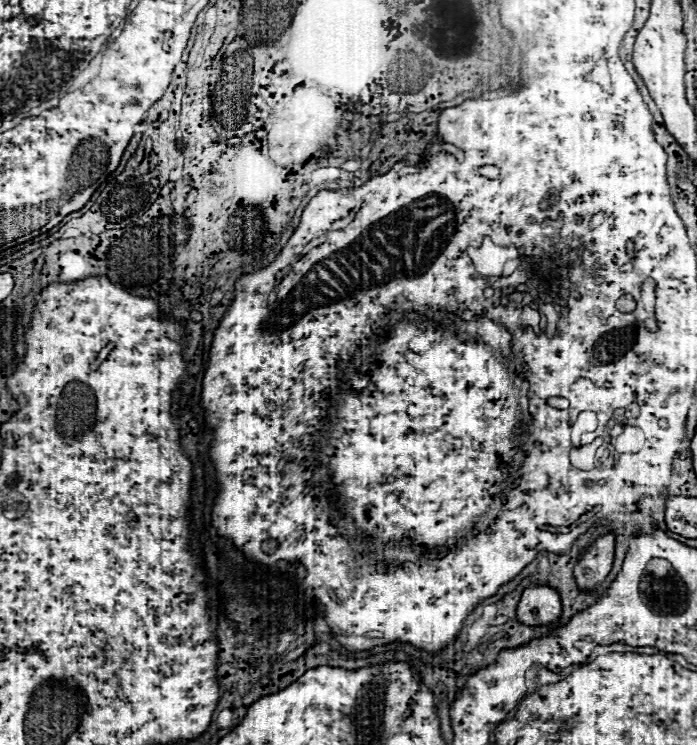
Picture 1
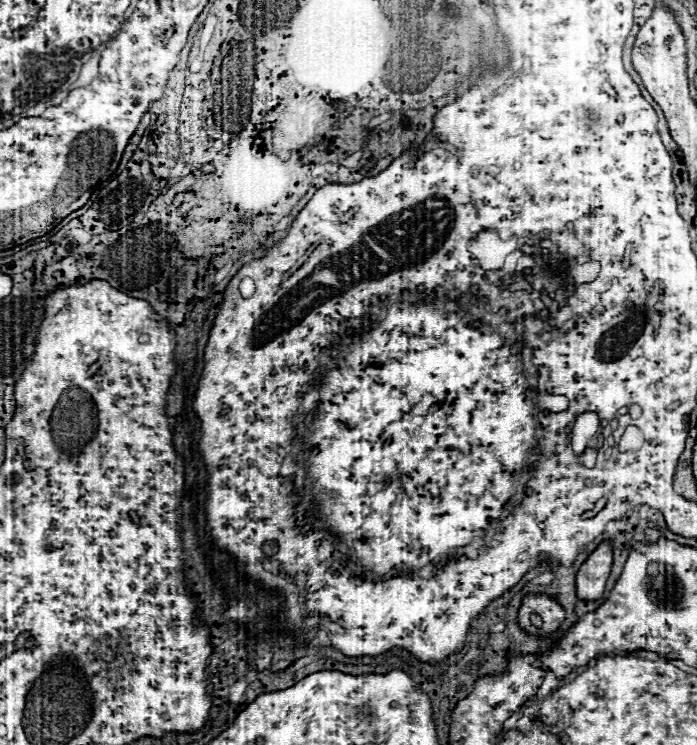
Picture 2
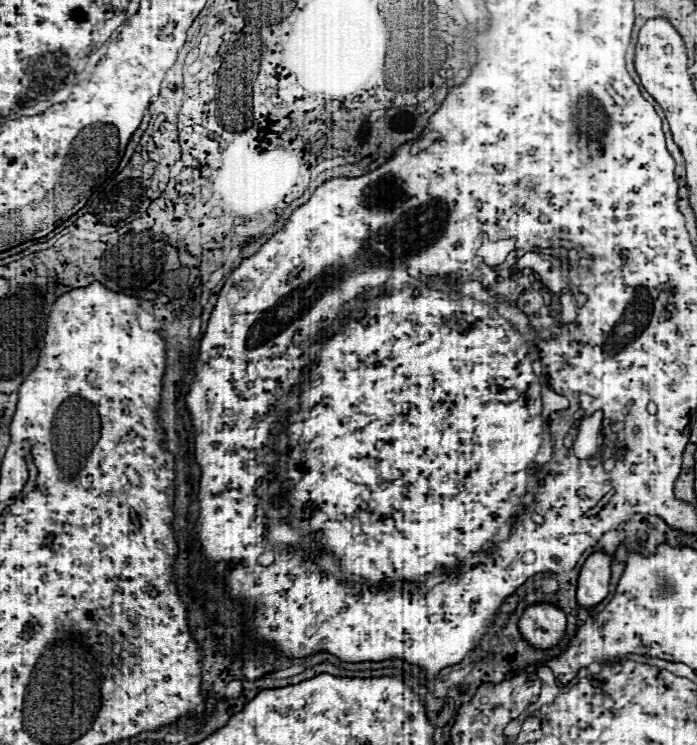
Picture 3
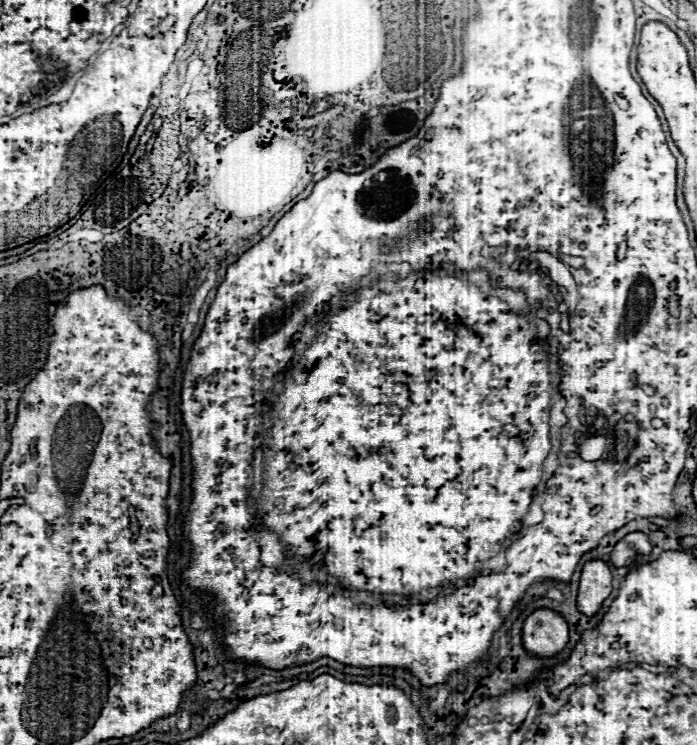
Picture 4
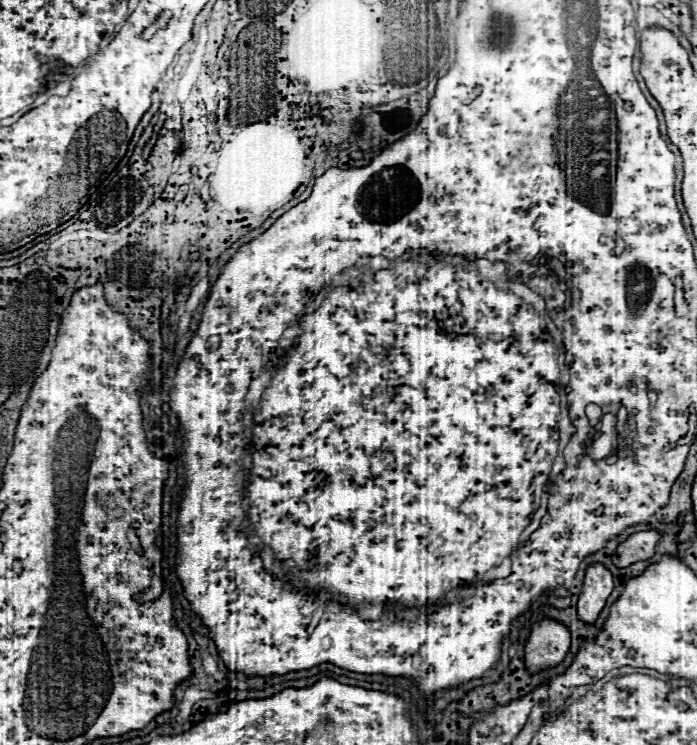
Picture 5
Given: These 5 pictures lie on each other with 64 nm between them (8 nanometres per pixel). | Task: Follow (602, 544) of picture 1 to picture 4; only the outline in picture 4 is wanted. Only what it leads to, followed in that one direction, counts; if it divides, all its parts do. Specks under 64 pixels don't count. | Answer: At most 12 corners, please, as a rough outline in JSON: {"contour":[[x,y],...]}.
{"contour":[[604,560],[582,568],[578,610],[594,616],[610,596],[612,574]]}

